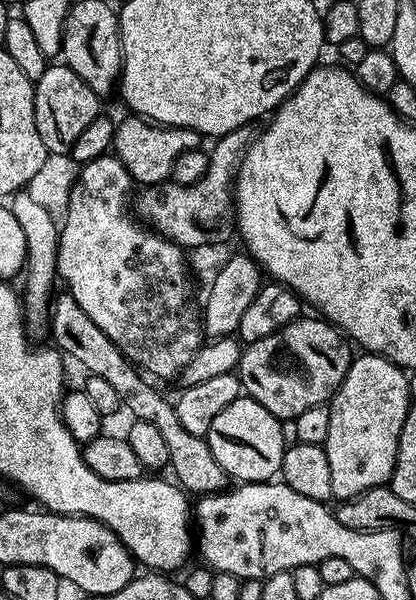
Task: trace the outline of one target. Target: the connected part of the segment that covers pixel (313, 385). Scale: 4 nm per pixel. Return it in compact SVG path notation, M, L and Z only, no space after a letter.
M311 316L291 321L240 354L238 376L243 392L281 419L296 418L309 407L328 405L354 360L349 338L335 325Z

